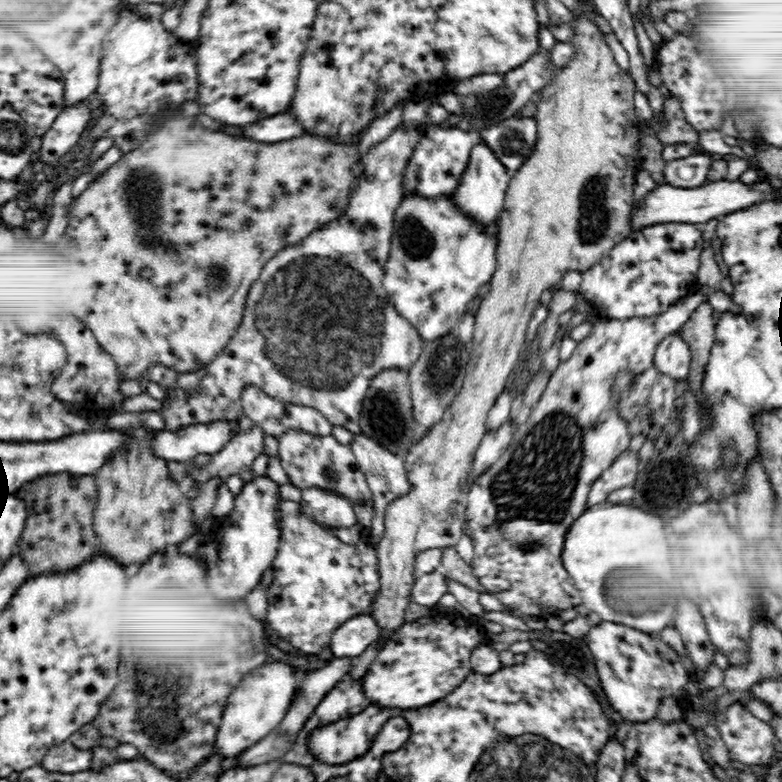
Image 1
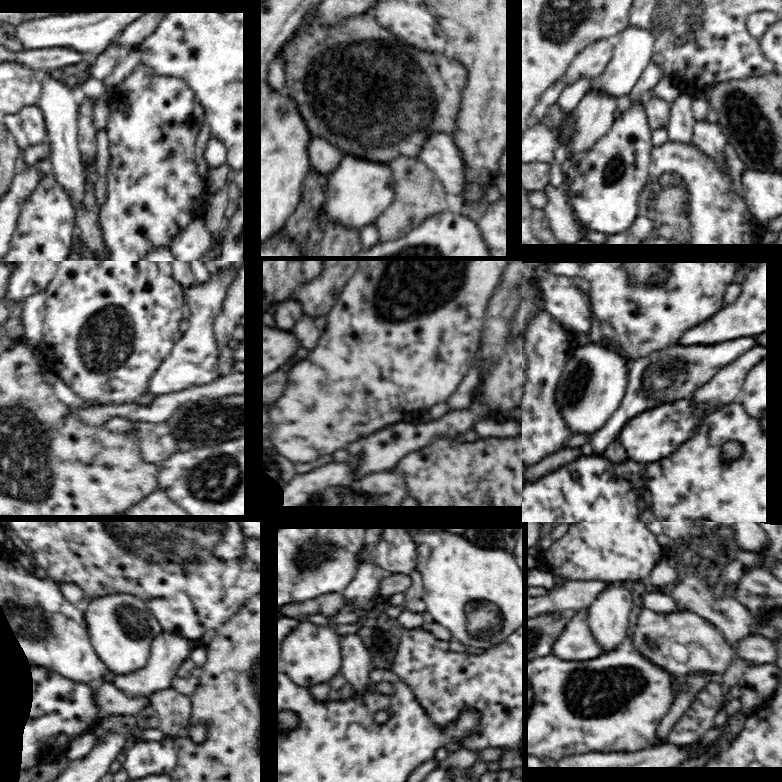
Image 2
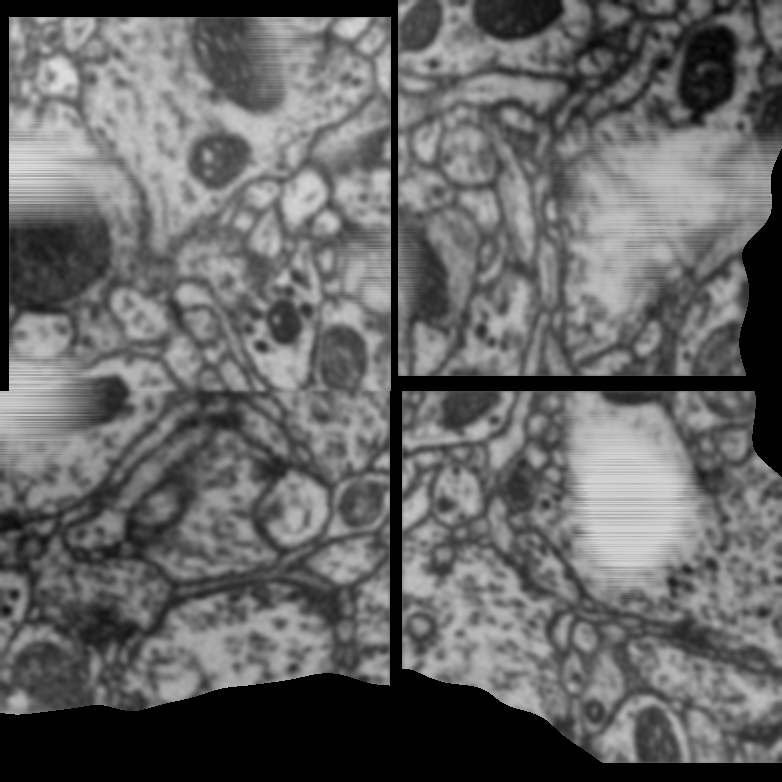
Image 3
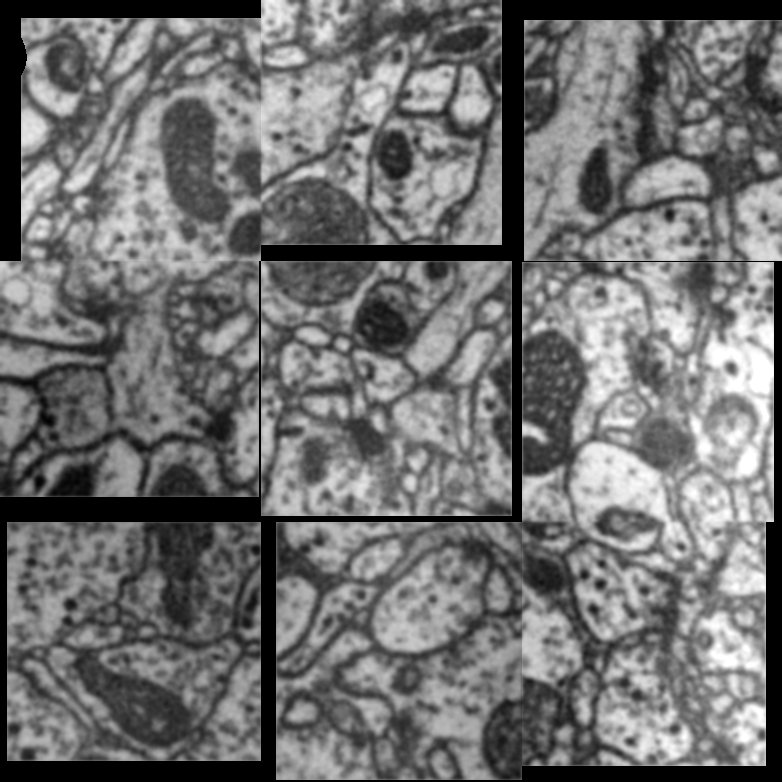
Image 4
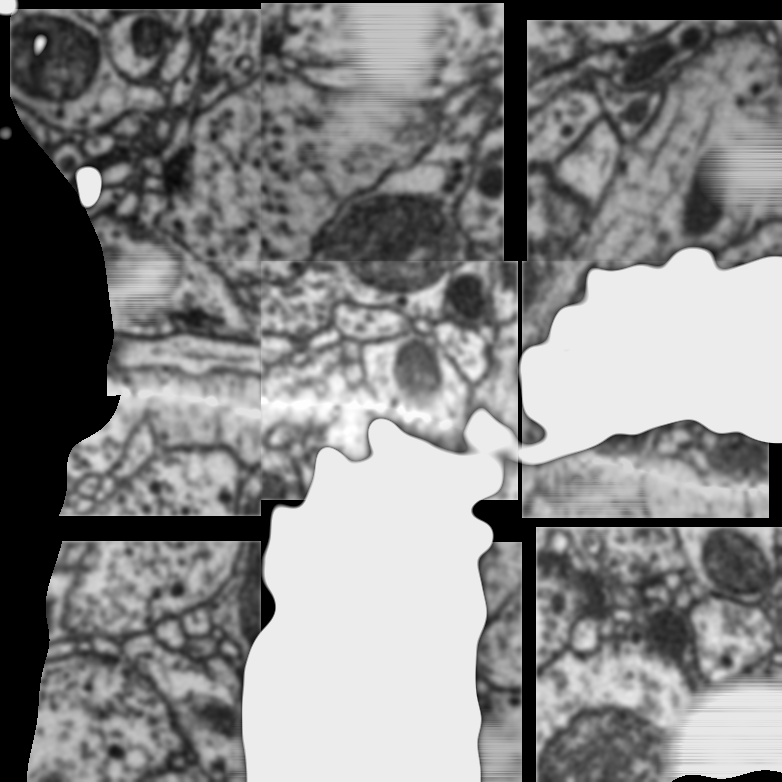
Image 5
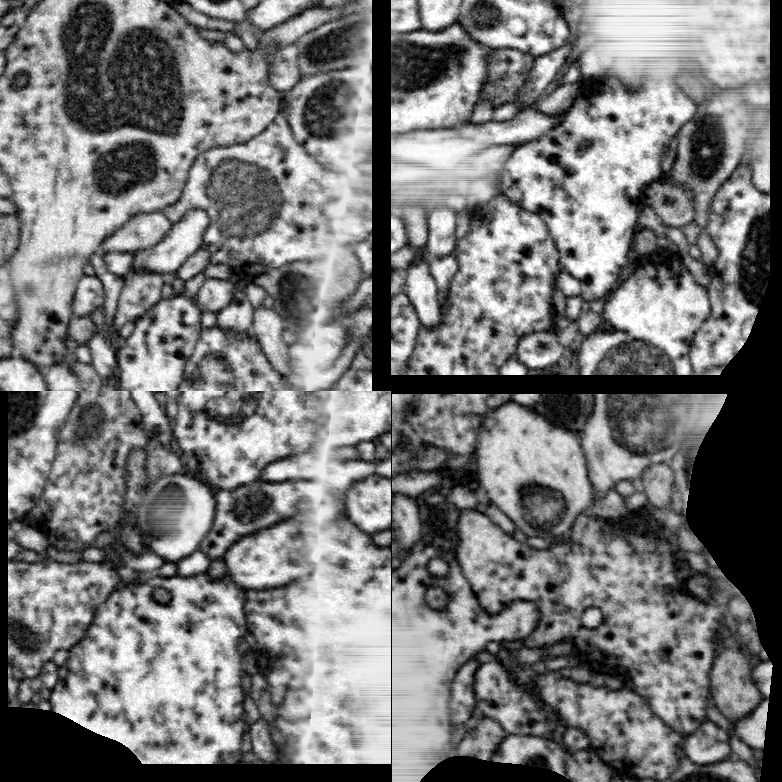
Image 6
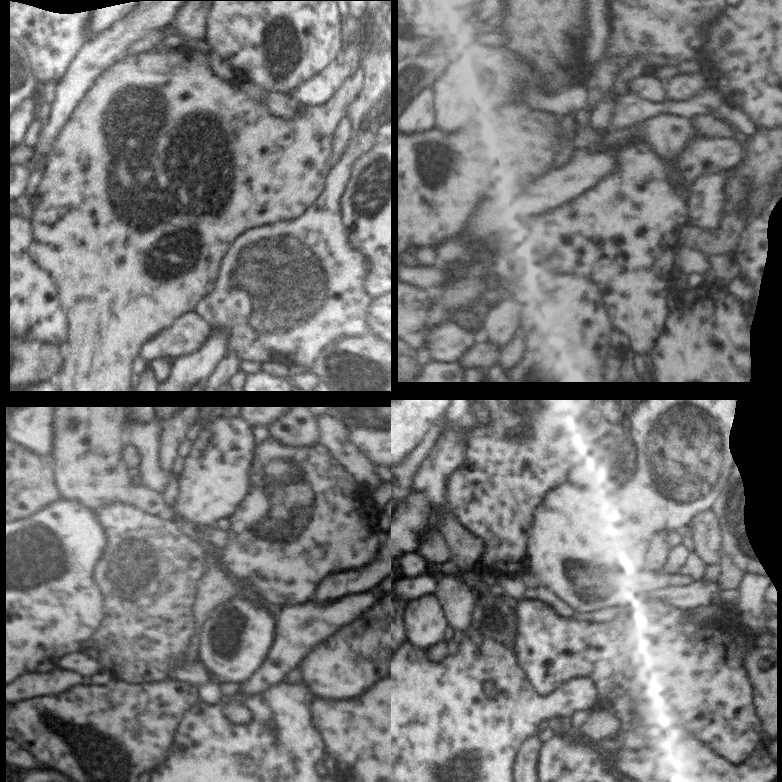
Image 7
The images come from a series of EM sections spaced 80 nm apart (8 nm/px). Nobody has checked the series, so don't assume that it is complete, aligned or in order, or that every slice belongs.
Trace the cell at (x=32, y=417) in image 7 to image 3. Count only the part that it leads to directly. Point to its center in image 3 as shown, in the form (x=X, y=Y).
(x=144, y=319)

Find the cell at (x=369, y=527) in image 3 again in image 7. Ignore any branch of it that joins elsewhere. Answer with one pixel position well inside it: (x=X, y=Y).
(x=301, y=627)

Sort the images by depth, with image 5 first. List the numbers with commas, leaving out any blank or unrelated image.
5, 1, 4, 7, 6, 2, 3

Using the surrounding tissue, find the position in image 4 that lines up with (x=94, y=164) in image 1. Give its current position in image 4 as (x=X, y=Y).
(x=146, y=97)

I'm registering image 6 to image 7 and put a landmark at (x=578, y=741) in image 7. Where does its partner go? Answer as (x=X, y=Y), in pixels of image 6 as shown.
(x=523, y=663)

